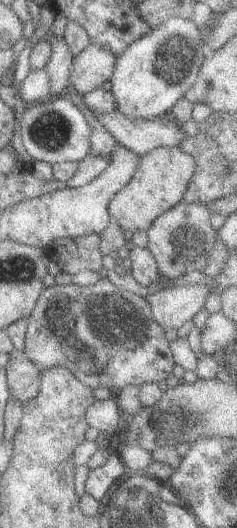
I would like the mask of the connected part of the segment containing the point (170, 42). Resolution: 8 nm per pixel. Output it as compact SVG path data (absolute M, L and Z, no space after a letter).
M172 16L154 26L145 36L116 56L109 78L110 91L115 110L133 120L151 120L168 116L170 108L184 96L195 82L195 77L204 59L206 50L199 42L199 30L191 19Z

